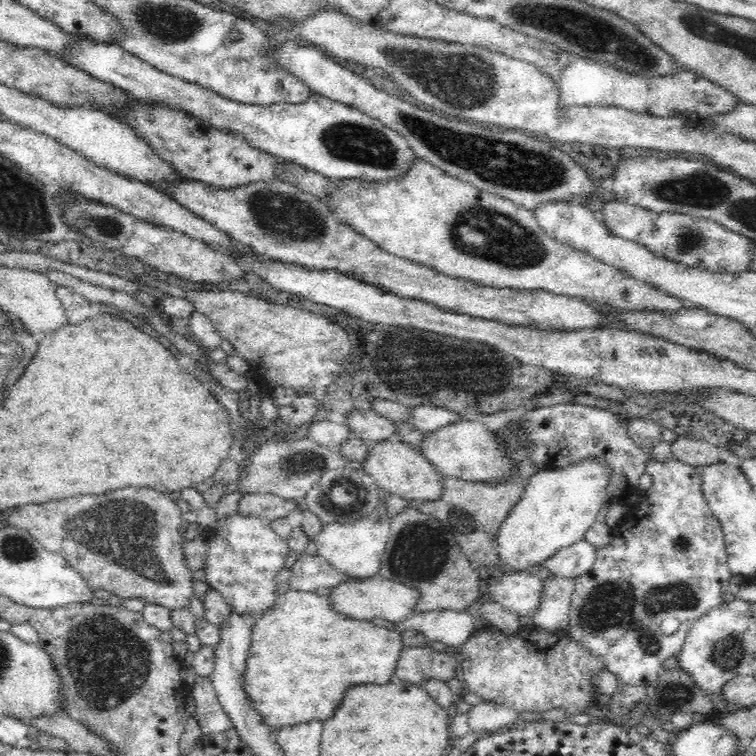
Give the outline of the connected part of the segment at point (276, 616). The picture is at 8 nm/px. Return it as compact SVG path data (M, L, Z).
M290 589L282 594L271 611L253 624L246 670L246 693L270 727L278 729L310 720L326 721L335 716L350 686L384 686L394 682L404 648L406 647L402 644L402 636L394 629L388 630L384 626L376 626L370 620L356 619L340 612L331 604L329 596Z

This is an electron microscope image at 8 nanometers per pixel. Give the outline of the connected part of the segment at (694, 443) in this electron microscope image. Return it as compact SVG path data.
M677 436L671 447L677 460L697 469L722 463L719 448L711 442Z

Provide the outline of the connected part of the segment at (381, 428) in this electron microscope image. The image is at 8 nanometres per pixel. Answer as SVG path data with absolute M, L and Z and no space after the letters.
M354 408L345 416L345 423L351 428L353 437L371 443L397 439L397 423L379 416L373 410Z

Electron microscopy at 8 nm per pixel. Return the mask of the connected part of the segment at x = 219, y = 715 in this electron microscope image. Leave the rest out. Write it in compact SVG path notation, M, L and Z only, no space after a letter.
M197 677L195 682L189 695L195 703L197 710L195 717L202 729L202 738L206 736L212 738L216 734L231 730L233 723L218 701L211 678Z

